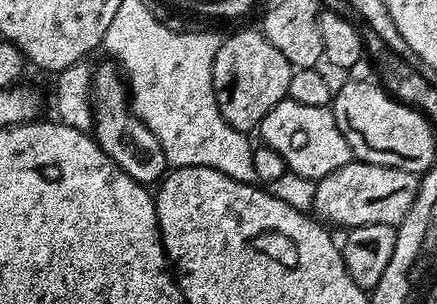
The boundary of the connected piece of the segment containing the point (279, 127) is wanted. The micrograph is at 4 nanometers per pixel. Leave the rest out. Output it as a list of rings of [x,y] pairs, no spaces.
[[[287,99],[279,101],[262,119],[258,136],[263,144],[282,155],[289,173],[307,177],[312,183],[330,175],[330,171],[338,171],[338,167],[353,160],[350,143],[346,143],[346,135],[338,131],[338,123],[327,105],[306,107],[303,103]]]

